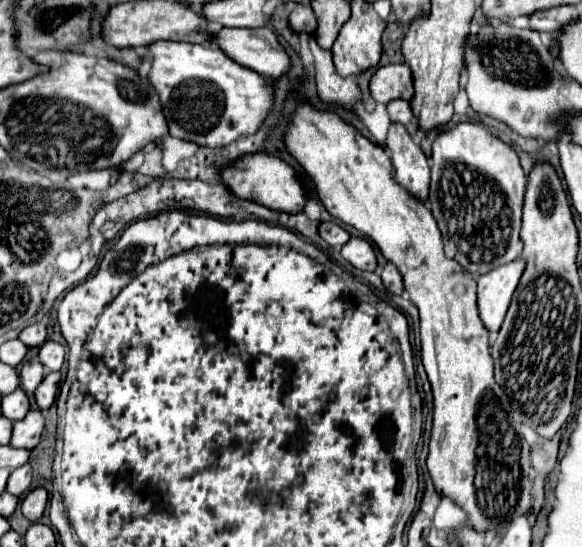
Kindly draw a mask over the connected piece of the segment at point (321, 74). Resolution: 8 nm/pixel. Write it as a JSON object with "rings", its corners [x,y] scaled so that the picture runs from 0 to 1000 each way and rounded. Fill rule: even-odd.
{"rings":[[[531,60],[531,90],[541,108],[541,152],[548,181],[555,188],[582,188],[610,210],[610,188],[620,185],[620,163],[613,141],[582,141],[572,122],[572,97],[552,90],[541,64]]]}

